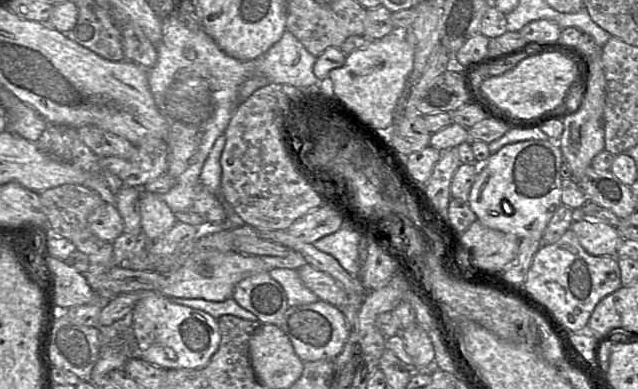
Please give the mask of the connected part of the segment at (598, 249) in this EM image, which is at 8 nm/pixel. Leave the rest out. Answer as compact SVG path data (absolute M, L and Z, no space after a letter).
M576 218L570 229L575 233L582 247L596 256L616 256L617 248L622 241L618 230L602 221Z

